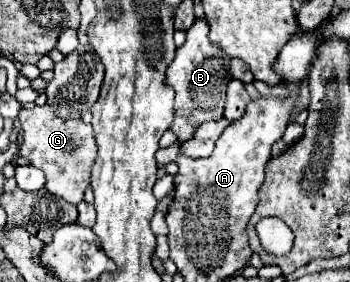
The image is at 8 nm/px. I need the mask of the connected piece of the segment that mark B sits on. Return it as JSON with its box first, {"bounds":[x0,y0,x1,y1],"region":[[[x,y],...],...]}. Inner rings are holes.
{"bounds":[166,18,230,142],"region":[[[196,18],[194,24],[186,30],[186,42],[176,50],[176,58],[166,70],[166,82],[176,92],[174,122],[170,124],[170,130],[178,136],[180,142],[190,140],[202,122],[222,118],[226,86],[230,80],[230,56],[222,54],[218,44],[208,38],[206,18]]]}

